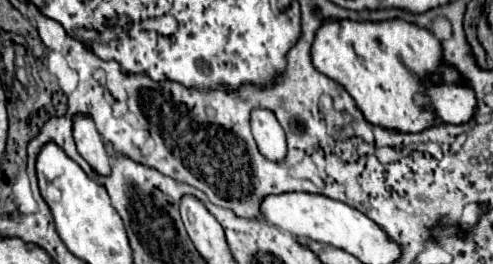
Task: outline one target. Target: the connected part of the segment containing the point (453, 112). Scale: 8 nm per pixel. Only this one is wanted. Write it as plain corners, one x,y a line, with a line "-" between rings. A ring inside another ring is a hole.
326,20
316,32
316,40
312,44
312,62
318,72
338,82
356,102
358,110
364,114
364,120
382,126
386,130
398,130
402,134
418,134
426,128
440,124
468,124
476,114
476,94
474,88
462,80
462,74
442,56
440,40
430,32
422,30
416,24
408,24
404,20
388,20
388,22
350,22
350,20
-
438,74
440,80
432,82
430,76
-
414,94
424,94
426,104
418,106
414,102

